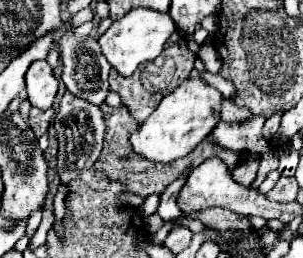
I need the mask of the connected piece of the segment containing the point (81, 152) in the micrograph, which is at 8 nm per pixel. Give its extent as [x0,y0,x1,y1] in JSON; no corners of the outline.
[53,91,105,185]

